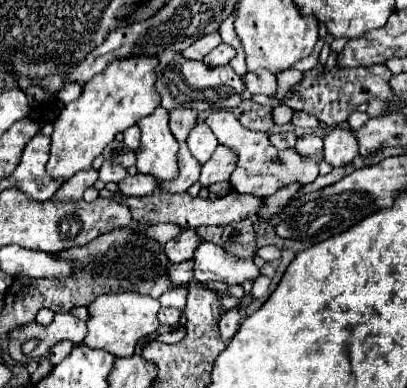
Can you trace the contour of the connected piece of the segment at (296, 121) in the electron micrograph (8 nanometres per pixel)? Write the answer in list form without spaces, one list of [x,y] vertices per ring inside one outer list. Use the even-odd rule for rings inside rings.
[[[295,112],[291,123],[294,126],[302,128],[317,128],[320,124],[320,121],[314,115],[309,115],[305,112]]]

